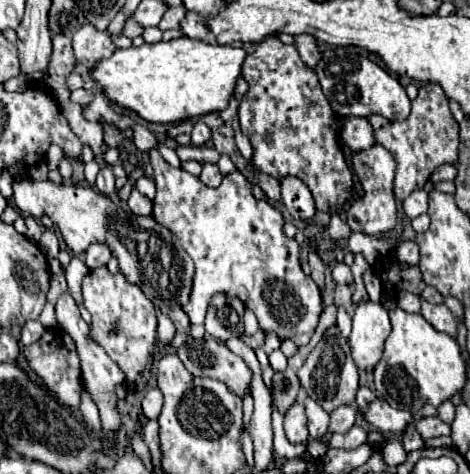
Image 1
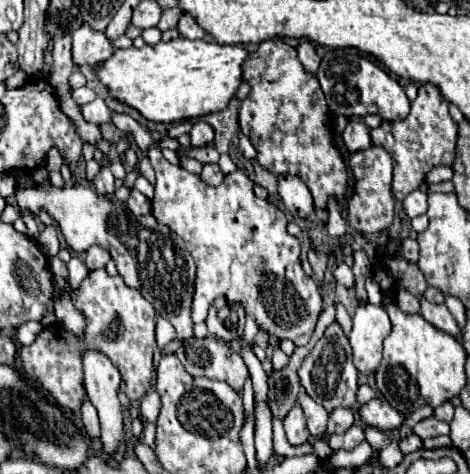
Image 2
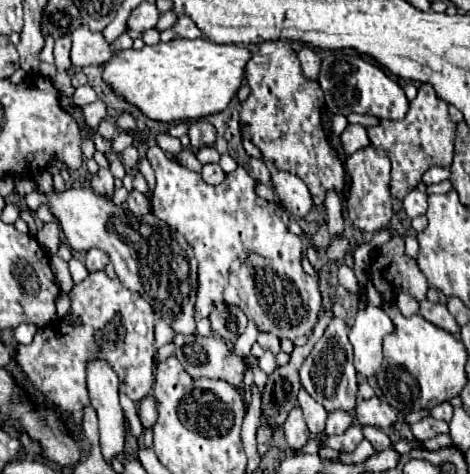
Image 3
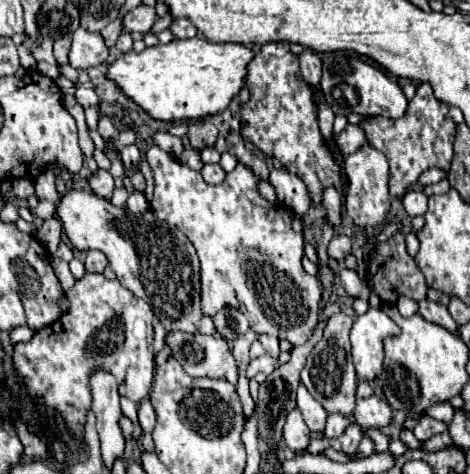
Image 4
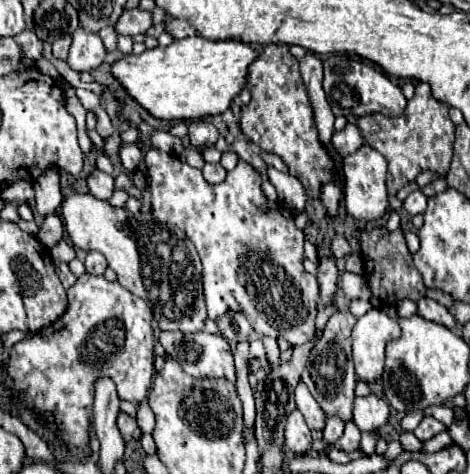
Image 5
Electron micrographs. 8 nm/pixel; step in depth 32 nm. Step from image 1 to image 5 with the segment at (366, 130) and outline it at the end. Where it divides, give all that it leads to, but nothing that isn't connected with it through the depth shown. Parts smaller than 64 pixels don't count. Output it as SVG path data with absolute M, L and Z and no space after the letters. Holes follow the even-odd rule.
M346 124L342 130L334 132L332 136L332 146L338 150L340 156L348 156L356 152L362 144L364 144L364 138L360 130L356 128L356 124Z

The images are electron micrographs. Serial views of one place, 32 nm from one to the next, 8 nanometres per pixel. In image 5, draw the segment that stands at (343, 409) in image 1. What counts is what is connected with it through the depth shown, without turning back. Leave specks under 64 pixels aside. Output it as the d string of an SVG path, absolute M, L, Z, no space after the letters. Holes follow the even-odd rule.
M338 416L328 418L328 420L326 420L326 426L324 426L324 430L322 430L324 442L326 442L328 446L334 444L334 442L342 436L342 432L344 432L344 422L342 422Z

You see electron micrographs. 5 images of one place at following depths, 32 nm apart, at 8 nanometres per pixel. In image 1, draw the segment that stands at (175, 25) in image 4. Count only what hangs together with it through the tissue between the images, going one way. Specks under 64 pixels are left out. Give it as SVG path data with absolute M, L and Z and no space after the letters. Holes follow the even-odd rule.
M188 12L184 20L180 22L180 30L186 38L204 38L208 34L208 26L202 22L202 18L194 12Z

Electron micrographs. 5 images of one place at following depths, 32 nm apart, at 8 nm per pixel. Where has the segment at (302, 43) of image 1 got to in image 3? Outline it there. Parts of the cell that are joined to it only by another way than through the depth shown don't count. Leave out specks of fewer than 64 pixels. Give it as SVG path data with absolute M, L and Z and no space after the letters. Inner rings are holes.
M302 46L302 50L298 52L298 60L302 64L302 74L308 80L318 80L318 72L320 72L320 58L318 54L310 48L310 46Z

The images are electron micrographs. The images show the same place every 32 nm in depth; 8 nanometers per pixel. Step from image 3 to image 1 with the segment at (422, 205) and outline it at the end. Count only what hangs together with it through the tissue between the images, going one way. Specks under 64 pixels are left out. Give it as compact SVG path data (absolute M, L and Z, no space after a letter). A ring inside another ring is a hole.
M416 190L404 200L404 212L408 218L426 214L426 210L428 210L428 194L424 190Z

